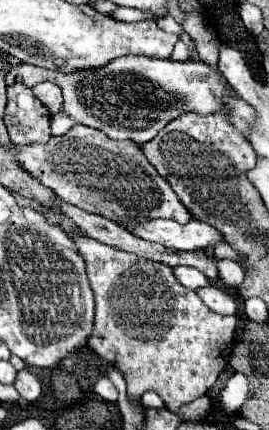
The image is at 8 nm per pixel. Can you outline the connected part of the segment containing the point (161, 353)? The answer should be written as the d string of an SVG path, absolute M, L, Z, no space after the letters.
M72 235L72 239L86 261L90 287L96 295L96 321L90 347L126 375L128 395L140 399L144 391L152 389L162 397L164 405L172 413L178 413L182 405L202 397L216 383L220 371L228 364L234 346L237 317L210 311L196 291L186 289L174 277L168 265L140 259L132 253L102 245L84 235Z

